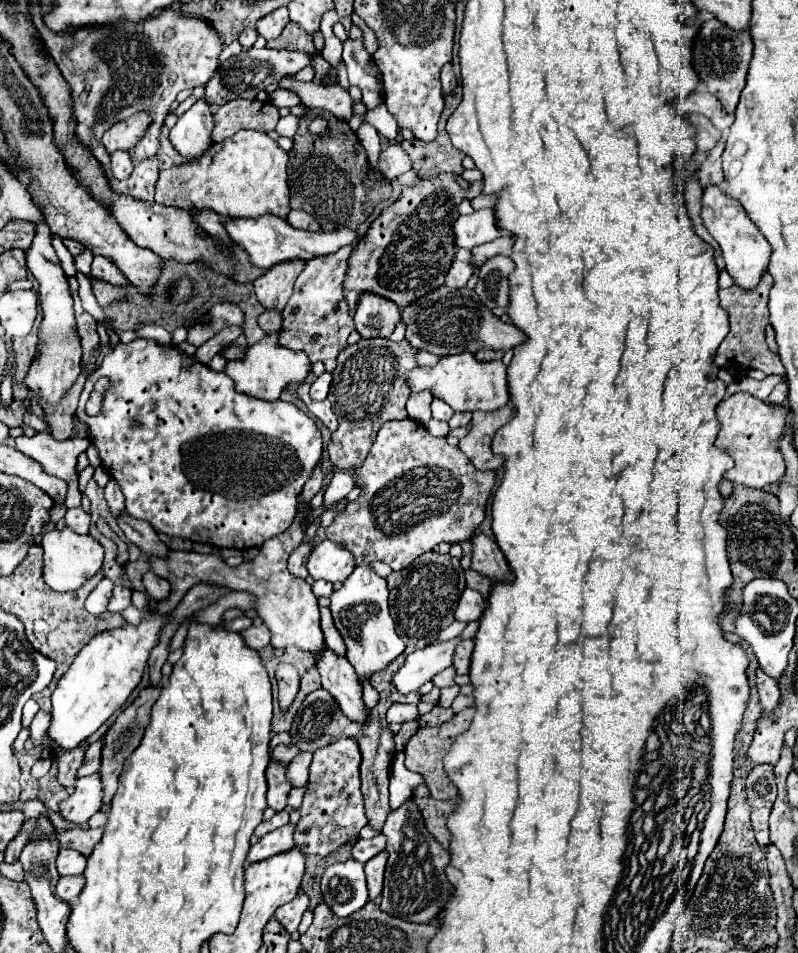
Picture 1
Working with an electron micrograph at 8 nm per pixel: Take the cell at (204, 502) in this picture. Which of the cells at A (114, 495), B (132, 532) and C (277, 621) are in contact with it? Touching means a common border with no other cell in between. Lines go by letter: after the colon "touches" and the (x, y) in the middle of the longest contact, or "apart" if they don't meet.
A: touches (121, 492)
B: touches (144, 520)
C: touches (281, 532)

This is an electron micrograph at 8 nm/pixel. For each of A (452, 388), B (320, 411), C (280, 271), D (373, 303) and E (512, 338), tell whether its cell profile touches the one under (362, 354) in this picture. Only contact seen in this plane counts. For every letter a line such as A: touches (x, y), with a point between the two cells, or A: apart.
A: touches (405, 378)
B: touches (334, 414)
C: apart
D: touches (375, 337)
E: touches (410, 345)

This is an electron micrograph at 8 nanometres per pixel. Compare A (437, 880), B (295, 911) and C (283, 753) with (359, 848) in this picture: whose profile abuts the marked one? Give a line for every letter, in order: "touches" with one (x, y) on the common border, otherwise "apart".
A: touches (385, 839)
B: apart
C: apart

